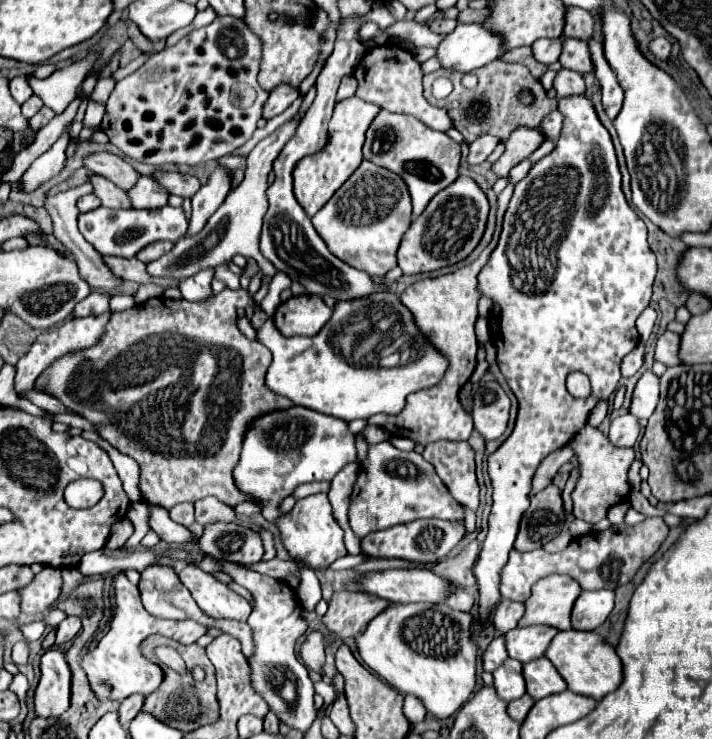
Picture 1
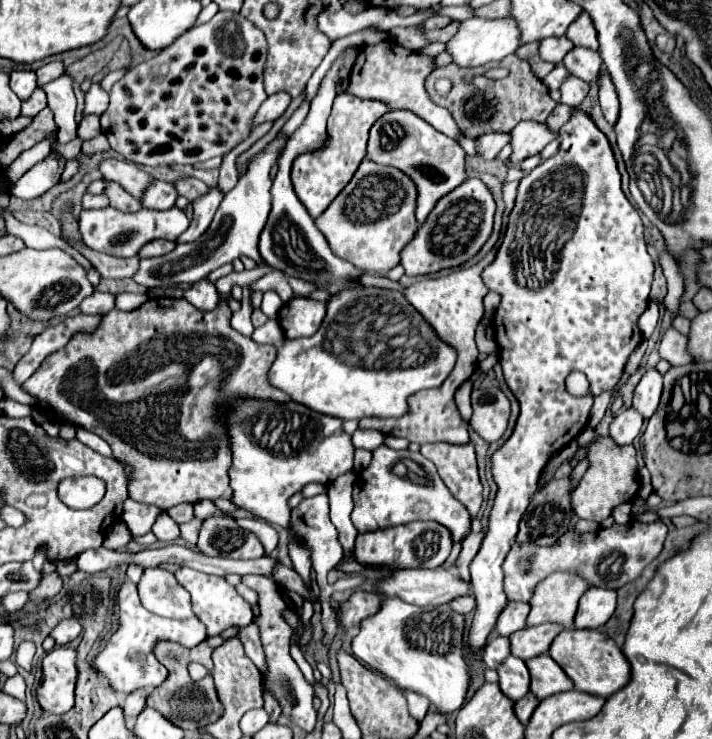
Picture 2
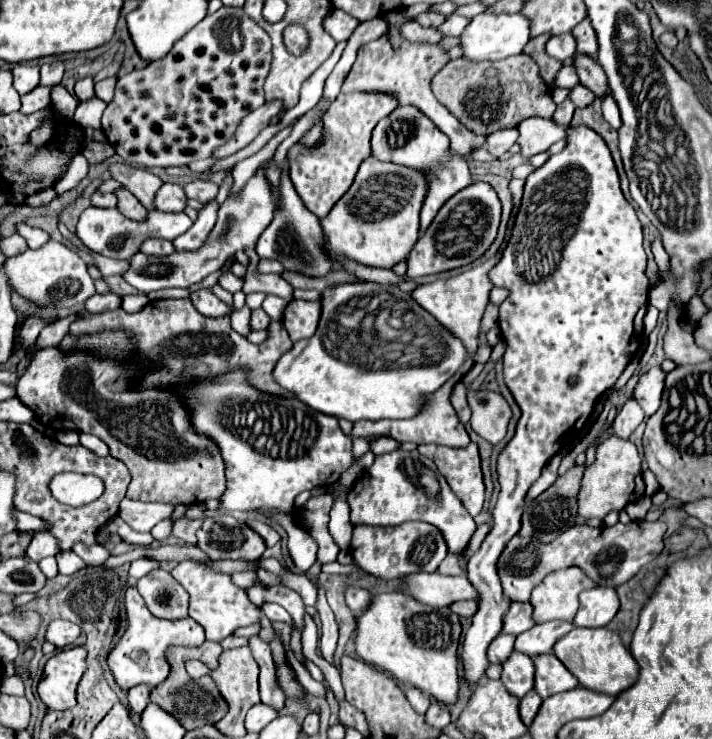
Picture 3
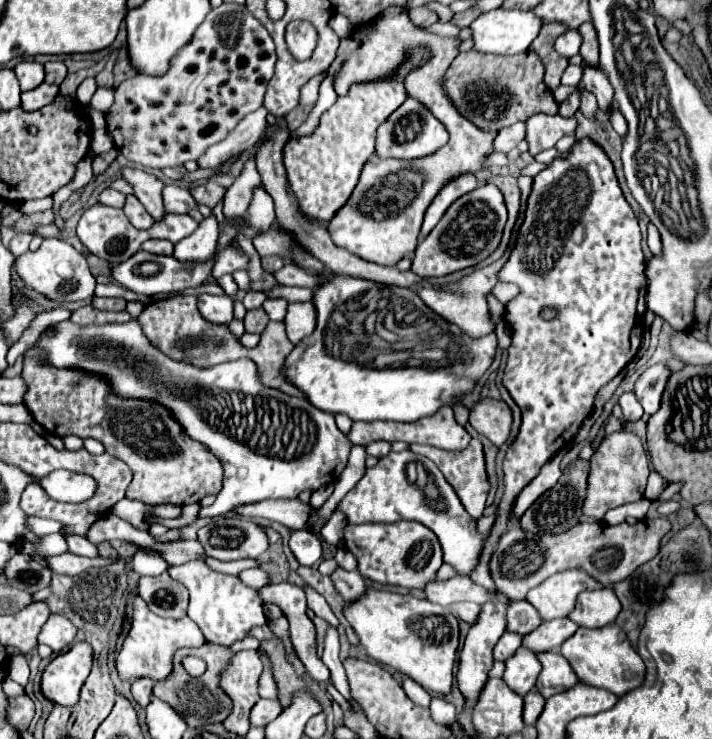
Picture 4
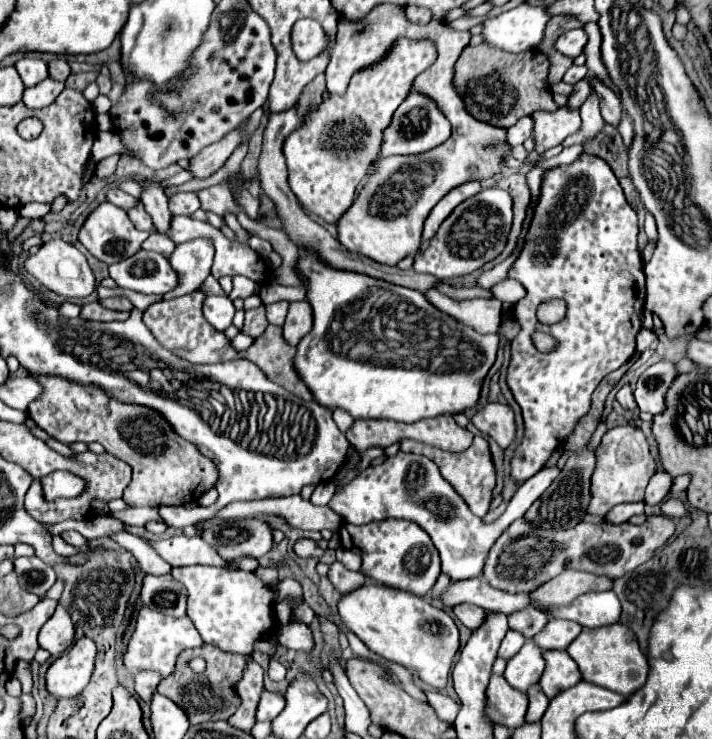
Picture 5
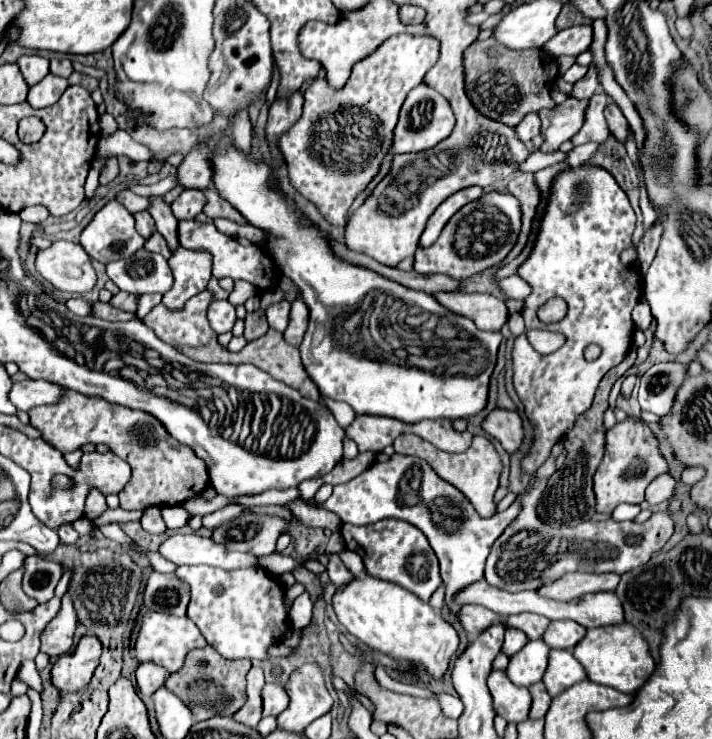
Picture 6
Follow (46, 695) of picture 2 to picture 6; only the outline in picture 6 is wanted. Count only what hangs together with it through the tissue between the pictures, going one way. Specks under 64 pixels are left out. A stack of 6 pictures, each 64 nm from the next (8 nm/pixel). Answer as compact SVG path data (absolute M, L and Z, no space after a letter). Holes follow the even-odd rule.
M82 636L78 646L60 656L52 666L52 686L60 692L84 690L98 666L100 640L96 636Z

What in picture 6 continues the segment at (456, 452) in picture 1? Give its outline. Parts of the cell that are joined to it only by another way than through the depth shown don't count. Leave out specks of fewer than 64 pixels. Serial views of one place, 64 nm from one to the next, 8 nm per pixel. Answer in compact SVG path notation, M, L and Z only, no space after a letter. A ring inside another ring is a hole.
M404 434L404 436L398 436L394 440L394 450L398 454L410 454L410 456L418 456L418 458L424 458L434 470L436 474L442 476L442 480L450 482L452 486L456 486L468 500L470 504L474 506L474 510L482 516L482 518L490 518L494 516L496 512L496 506L494 506L494 492L498 488L498 478L500 478L500 470L502 470L502 464L500 464L500 456L498 452L494 450L492 442L484 436L474 436L474 442L472 446L462 452L462 454L448 454L444 450L438 450L434 448L432 444L420 440L418 436L412 436L412 434Z

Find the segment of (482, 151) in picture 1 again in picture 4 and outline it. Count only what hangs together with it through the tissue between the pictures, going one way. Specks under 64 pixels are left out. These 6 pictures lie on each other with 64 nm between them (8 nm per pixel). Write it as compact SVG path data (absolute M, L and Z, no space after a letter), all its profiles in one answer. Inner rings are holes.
M514 124L514 126L508 126L504 130L500 130L492 142L492 148L494 152L510 152L512 148L518 146L518 142L524 140L524 124Z

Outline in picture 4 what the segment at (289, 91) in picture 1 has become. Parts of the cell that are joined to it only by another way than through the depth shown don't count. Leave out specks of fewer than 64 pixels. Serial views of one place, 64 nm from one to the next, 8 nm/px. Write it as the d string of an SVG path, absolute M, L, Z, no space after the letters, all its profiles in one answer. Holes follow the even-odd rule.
M262 106L256 112L242 118L240 124L220 144L214 144L212 148L208 148L208 152L204 156L200 156L200 160L198 160L200 168L214 168L220 162L226 162L228 158L232 158L234 154L242 154L246 148L250 148L266 130L268 114L270 112Z

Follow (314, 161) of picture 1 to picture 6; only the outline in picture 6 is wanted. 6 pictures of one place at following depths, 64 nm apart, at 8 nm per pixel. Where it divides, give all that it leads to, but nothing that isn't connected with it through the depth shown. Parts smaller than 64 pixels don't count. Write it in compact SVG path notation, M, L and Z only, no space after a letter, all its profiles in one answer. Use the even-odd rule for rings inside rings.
M392 36L388 38L368 60L360 60L356 68L352 68L348 86L342 90L328 88L326 78L316 78L312 86L304 94L304 112L296 128L292 132L286 132L278 140L278 148L286 160L290 184L308 200L312 202L318 212L334 226L344 226L348 218L348 210L356 198L356 194L372 180L372 176L378 172L382 158L388 154L388 144L392 144L392 128L396 126L400 106L408 92L418 86L424 78L424 74L436 64L438 60L438 40L428 36ZM348 158L362 158L360 164L350 164Z

